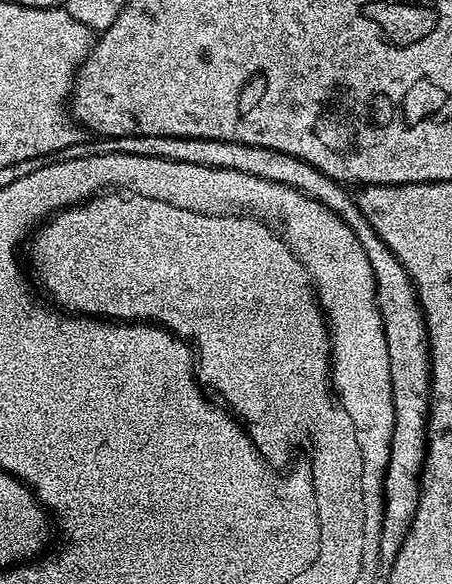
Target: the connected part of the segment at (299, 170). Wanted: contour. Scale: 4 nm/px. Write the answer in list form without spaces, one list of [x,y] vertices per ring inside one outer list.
[[[96,136],[93,142],[81,140],[62,148],[59,160],[82,160],[82,156],[106,156],[107,154],[133,154],[134,156],[150,156],[151,158],[165,158],[171,162],[185,162],[186,164],[202,164],[206,168],[226,168],[246,172],[250,176],[258,176],[262,180],[277,182],[289,186],[310,198],[315,198],[326,208],[337,214],[341,220],[358,236],[362,248],[366,252],[366,260],[370,260],[370,268],[374,272],[376,281],[376,303],[380,314],[384,317],[384,331],[386,332],[386,348],[390,352],[390,380],[392,381],[392,399],[394,400],[394,432],[392,433],[392,447],[388,457],[388,471],[384,477],[384,515],[380,521],[378,545],[380,547],[379,565],[390,568],[402,548],[408,529],[416,519],[416,509],[420,503],[420,476],[424,469],[424,452],[428,448],[428,404],[432,393],[432,348],[428,340],[428,324],[424,321],[424,308],[420,304],[420,296],[416,292],[416,283],[408,274],[408,269],[400,263],[398,256],[378,236],[378,232],[366,220],[359,201],[347,194],[345,187],[335,182],[330,176],[323,174],[318,168],[311,166],[306,160],[290,156],[286,152],[278,152],[274,148],[242,144],[230,140],[214,140],[213,138],[175,138],[174,136]]]

